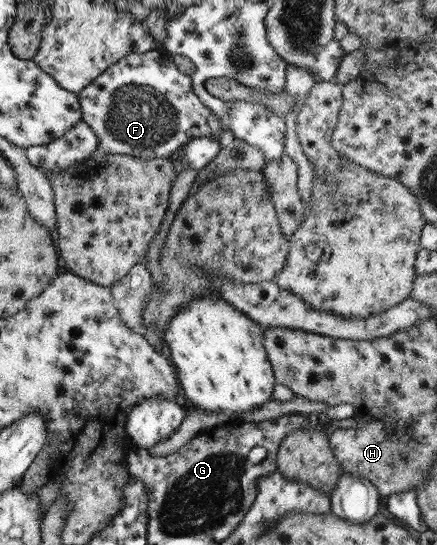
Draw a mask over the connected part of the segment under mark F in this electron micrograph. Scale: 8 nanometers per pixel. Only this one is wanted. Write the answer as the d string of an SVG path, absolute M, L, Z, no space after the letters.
M157 48L155 50L147 50L143 54L127 54L127 56L123 56L123 58L119 58L115 64L109 65L97 78L93 79L85 88L77 91L78 103L81 108L81 119L91 131L96 136L97 139L97 147L99 149L103 149L105 153L121 153L121 154L129 154L133 157L139 157L148 159L149 157L168 157L170 158L172 152L183 146L189 139L194 139L201 136L207 137L217 137L217 141L220 143L220 138L225 134L225 132L229 132L229 130L225 130L215 118L211 112L207 109L207 106L197 98L197 95L193 92L191 81L189 75L185 75L181 73L177 67L173 64L172 57L166 51L161 50L161 48Z

